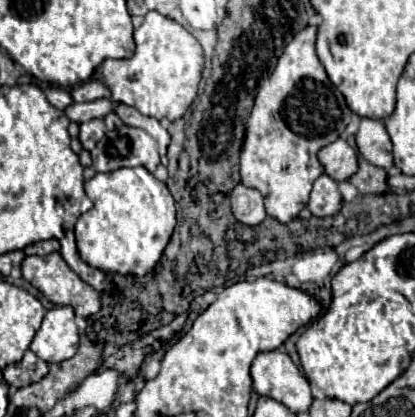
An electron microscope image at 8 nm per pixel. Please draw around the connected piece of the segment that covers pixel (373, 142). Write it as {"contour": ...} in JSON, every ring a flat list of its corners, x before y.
{"contour":[[362,117,360,129,356,133,356,145,358,151,378,167,392,167,392,141,384,129,384,123,380,119]]}

